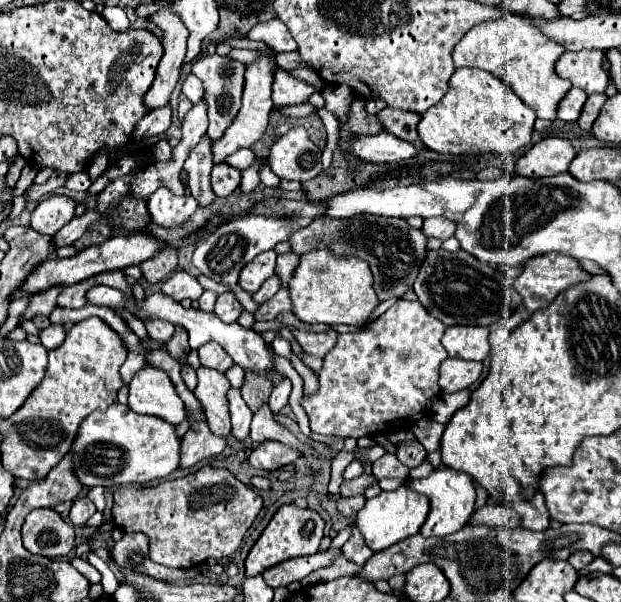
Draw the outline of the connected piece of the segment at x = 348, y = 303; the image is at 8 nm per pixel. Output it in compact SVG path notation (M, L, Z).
M329 249L309 251L301 255L299 269L295 269L295 277L289 281L293 313L305 323L361 325L379 303L371 285L371 271L363 259L337 257Z

